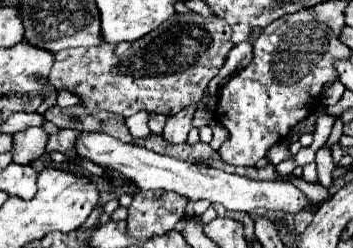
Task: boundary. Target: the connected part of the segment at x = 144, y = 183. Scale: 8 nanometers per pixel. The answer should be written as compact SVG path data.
M78 133L76 151L80 157L86 157L98 165L112 167L132 179L138 189L162 189L162 191L174 191L190 201L206 199L210 203L222 203L228 211L242 211L250 213L254 209L266 209L276 213L290 213L296 215L300 211L316 209L318 205L312 203L294 183L290 181L254 181L240 175L230 175L212 167L186 163L174 157L152 153L146 147L122 143L106 133Z

